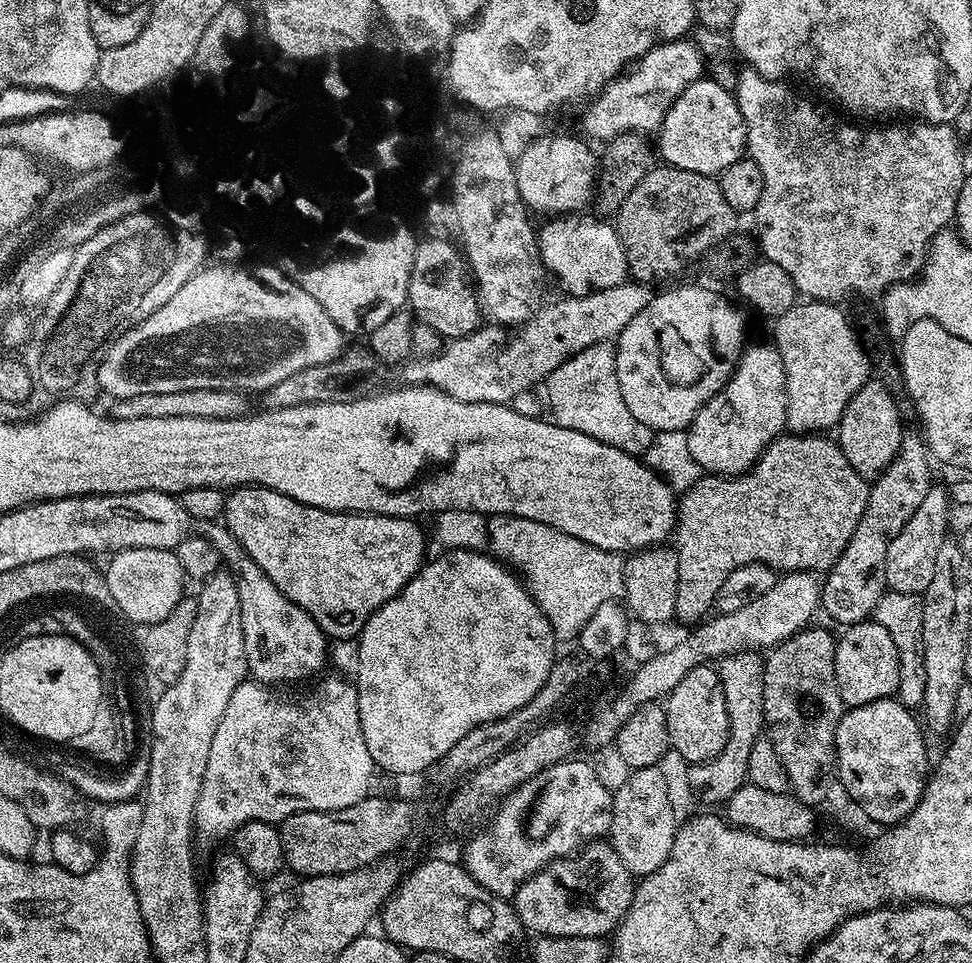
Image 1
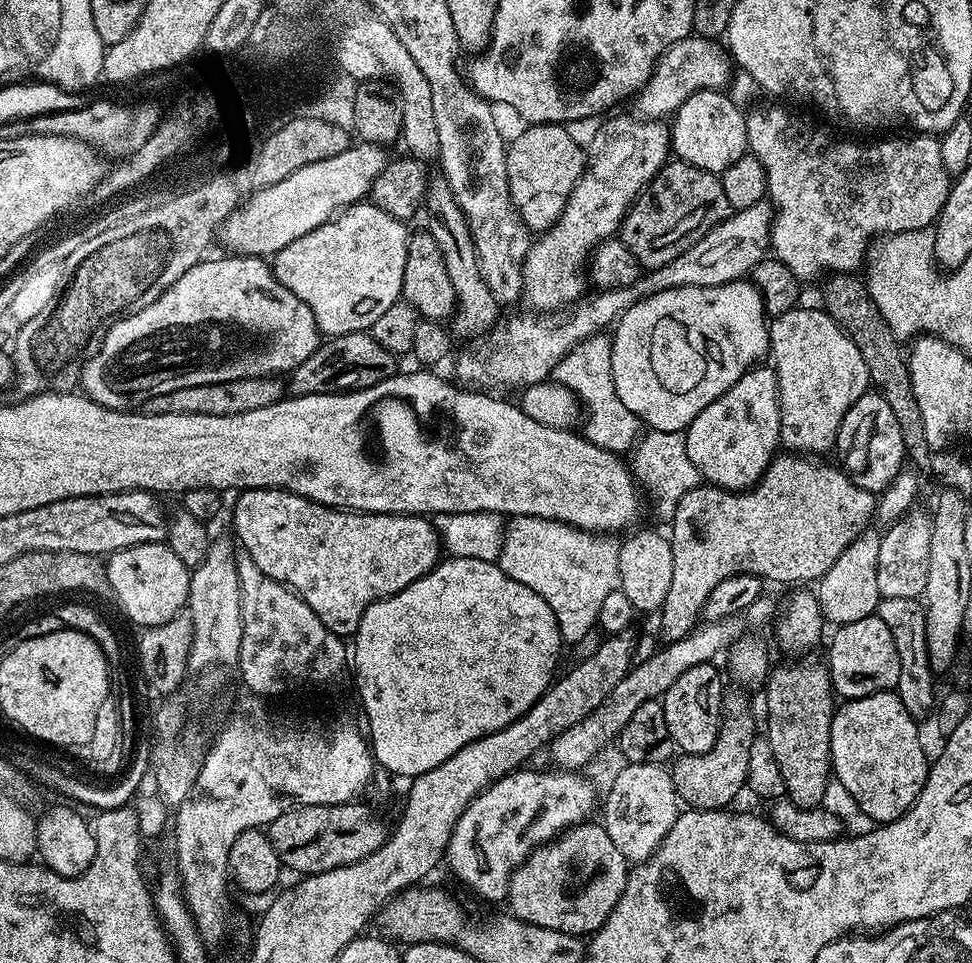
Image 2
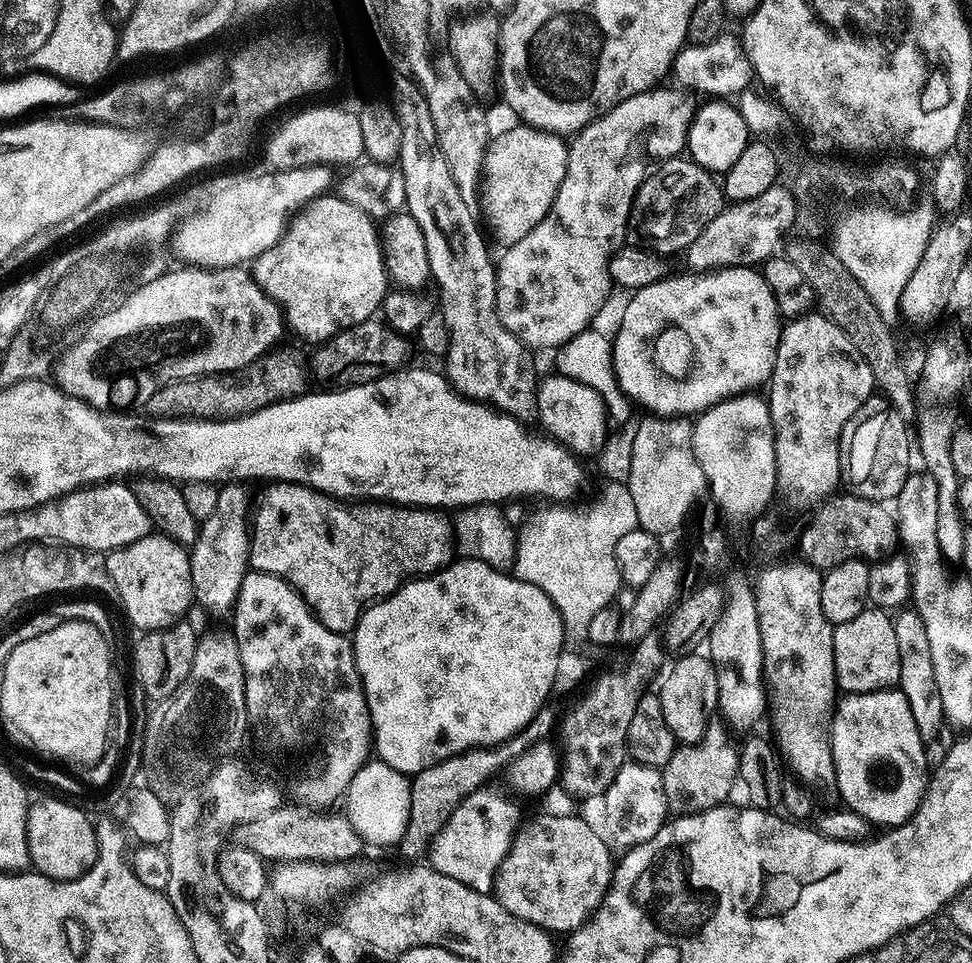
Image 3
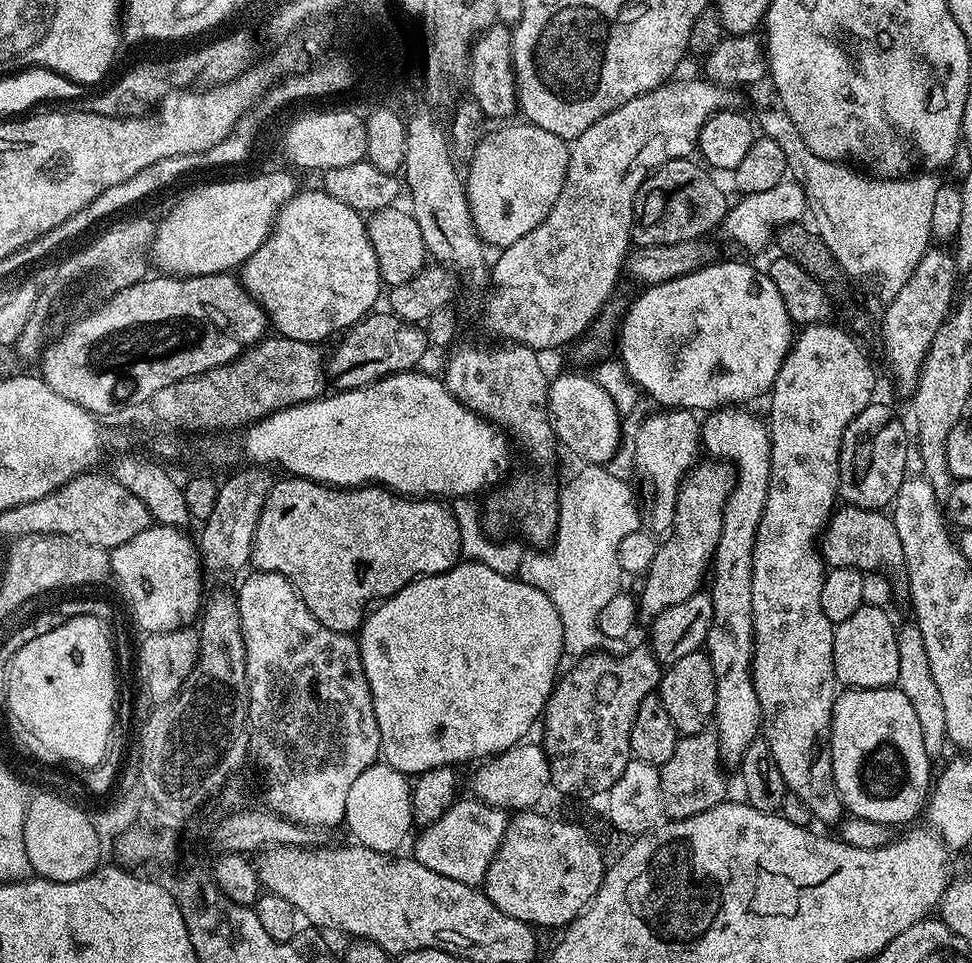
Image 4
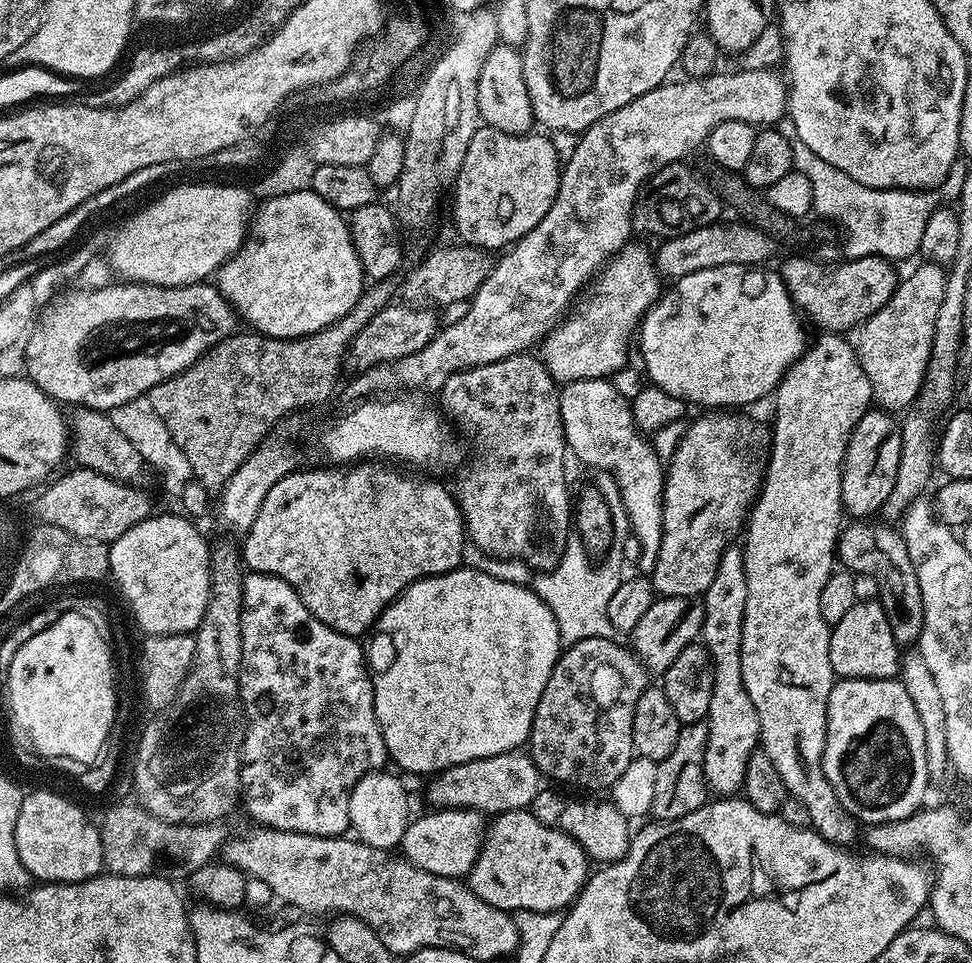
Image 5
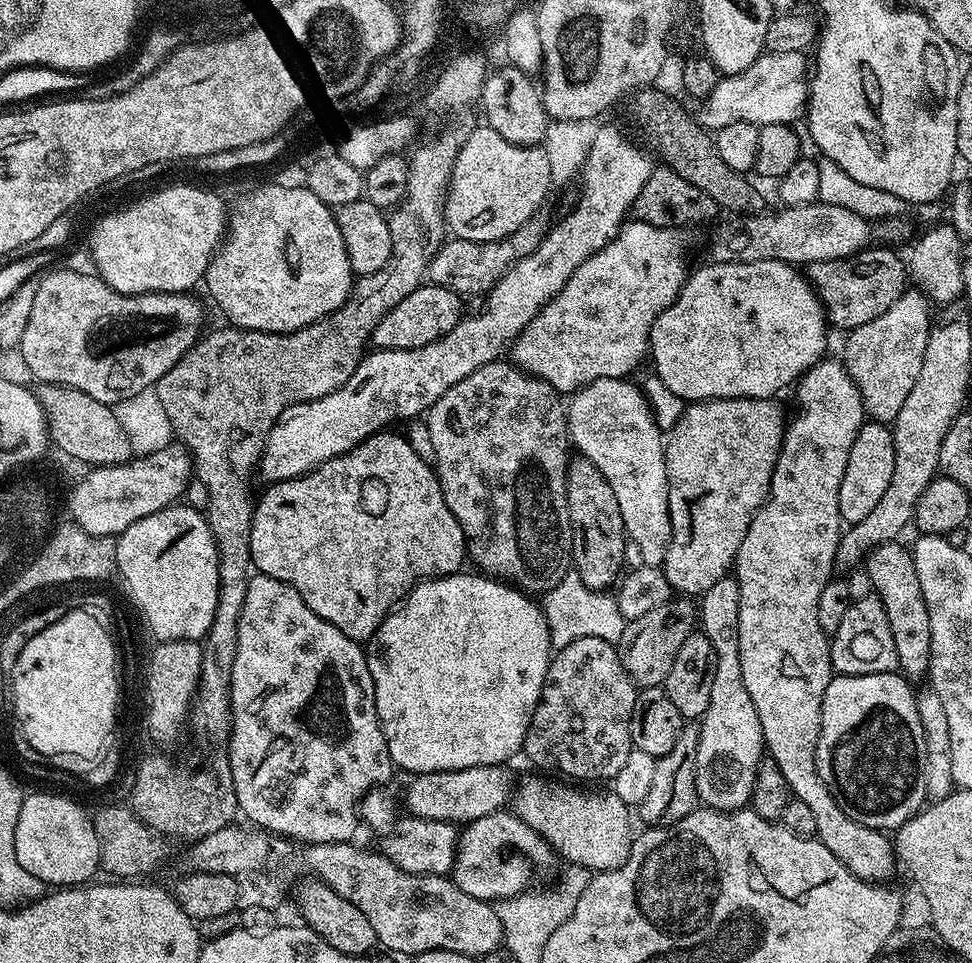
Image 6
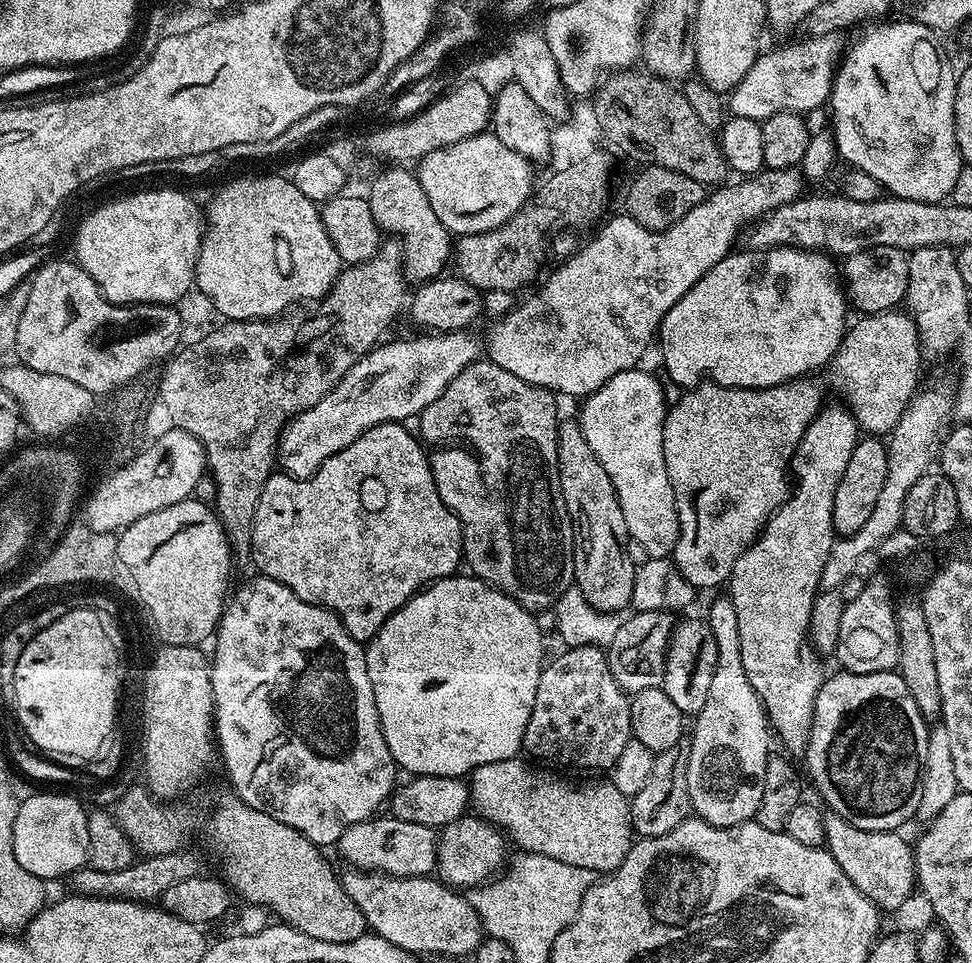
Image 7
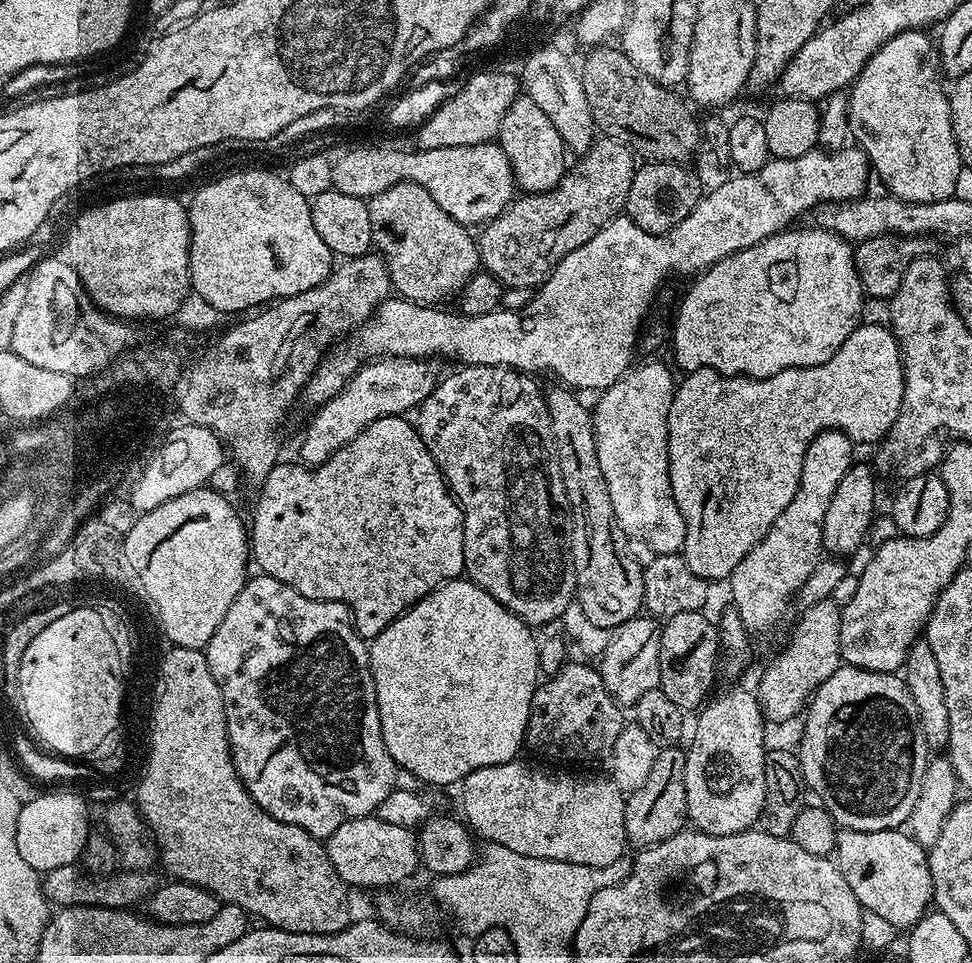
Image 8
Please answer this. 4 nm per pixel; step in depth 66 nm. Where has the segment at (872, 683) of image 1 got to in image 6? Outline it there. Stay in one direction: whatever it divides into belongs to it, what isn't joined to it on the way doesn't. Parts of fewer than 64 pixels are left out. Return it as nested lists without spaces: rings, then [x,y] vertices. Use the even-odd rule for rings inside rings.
[[[871,594],[861,600],[853,600],[842,626],[831,633],[830,651],[832,666],[842,676],[865,676],[871,672],[890,672],[897,667],[894,638],[890,638],[890,626],[886,622],[886,610],[879,596]]]

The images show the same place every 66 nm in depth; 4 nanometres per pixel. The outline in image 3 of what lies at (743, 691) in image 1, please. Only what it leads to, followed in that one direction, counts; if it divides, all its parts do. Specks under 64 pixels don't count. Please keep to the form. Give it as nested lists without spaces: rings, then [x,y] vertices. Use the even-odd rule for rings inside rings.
[[[710,726],[706,734],[697,744],[686,744],[677,747],[676,753],[666,762],[662,769],[664,774],[664,789],[668,799],[668,807],[673,813],[687,814],[690,812],[705,812],[711,808],[719,808],[732,792],[732,787],[737,787],[740,774],[740,754],[737,741],[732,741],[732,736],[724,728]]]

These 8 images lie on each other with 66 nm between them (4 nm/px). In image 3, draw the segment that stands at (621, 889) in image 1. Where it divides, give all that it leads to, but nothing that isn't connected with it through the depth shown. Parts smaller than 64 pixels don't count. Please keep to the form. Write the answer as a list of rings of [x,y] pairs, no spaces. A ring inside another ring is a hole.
[[[548,816],[544,828],[526,828],[517,831],[512,849],[498,870],[496,900],[510,914],[547,932],[571,934],[588,923],[612,884],[613,849],[580,816]]]

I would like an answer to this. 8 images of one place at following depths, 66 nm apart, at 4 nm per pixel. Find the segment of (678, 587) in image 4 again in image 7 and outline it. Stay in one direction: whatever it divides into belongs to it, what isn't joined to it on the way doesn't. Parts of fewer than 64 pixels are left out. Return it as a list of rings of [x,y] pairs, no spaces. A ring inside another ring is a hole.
[[[801,378],[799,380],[790,380],[787,384],[776,384],[773,388],[731,388],[721,384],[701,382],[687,389],[680,399],[667,409],[664,418],[662,450],[666,458],[666,474],[670,478],[670,486],[674,490],[674,502],[676,503],[678,522],[680,523],[678,542],[674,546],[670,559],[681,572],[681,577],[692,584],[696,590],[716,588],[719,584],[721,587],[734,570],[734,562],[738,562],[738,558],[742,558],[744,551],[760,536],[765,522],[788,499],[790,495],[792,456],[796,453],[796,447],[802,438],[802,434],[806,432],[810,422],[820,411],[821,407],[822,401],[820,401],[819,386],[812,381],[812,378]]]

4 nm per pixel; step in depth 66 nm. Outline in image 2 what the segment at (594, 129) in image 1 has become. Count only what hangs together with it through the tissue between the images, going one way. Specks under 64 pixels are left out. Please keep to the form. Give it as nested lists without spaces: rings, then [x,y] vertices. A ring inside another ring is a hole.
[[[695,34],[672,43],[657,60],[650,79],[635,95],[635,111],[645,119],[660,120],[673,115],[696,92],[723,89],[731,80],[734,66],[729,53],[718,45],[717,41]]]

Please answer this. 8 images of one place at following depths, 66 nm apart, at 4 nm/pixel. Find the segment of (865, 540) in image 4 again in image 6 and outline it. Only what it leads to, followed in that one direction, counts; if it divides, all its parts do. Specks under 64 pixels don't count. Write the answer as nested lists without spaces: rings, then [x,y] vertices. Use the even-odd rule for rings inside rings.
[[[893,542],[873,548],[866,557],[866,571],[875,595],[879,596],[886,610],[886,622],[890,626],[890,638],[894,638],[899,671],[909,681],[916,682],[930,666],[930,610],[926,610],[926,598],[922,598],[922,582],[918,582],[916,560],[902,545]]]

